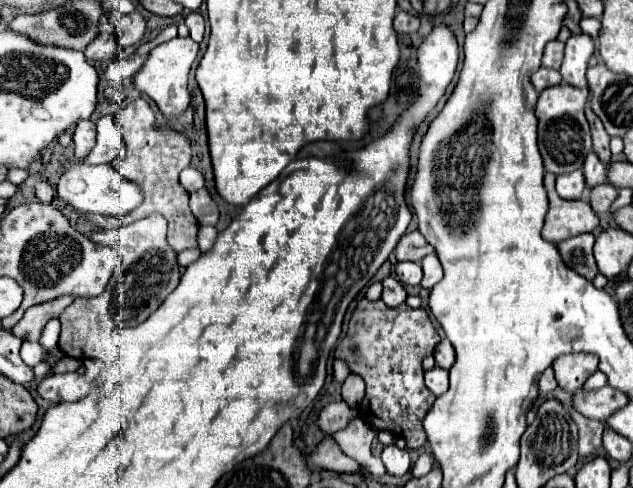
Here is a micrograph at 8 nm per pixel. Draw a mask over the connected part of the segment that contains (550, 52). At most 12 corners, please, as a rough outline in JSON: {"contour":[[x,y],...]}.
{"contour":[[554,39],[544,49],[542,65],[558,69],[564,43]]}

